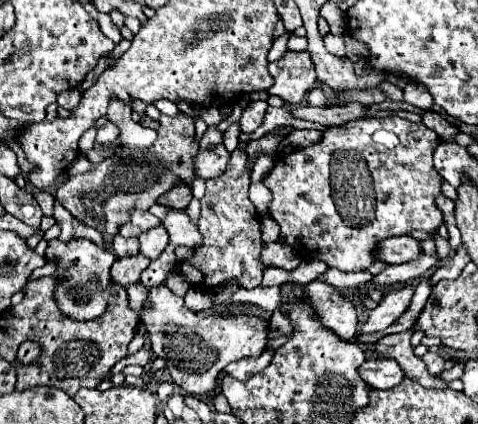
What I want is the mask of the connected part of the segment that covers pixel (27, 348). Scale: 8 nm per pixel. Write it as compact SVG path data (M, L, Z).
M26 341L26 343L22 343L20 349L18 349L18 359L20 359L22 363L30 363L30 361L34 361L38 355L40 355L40 351L38 351L38 343L30 343L30 341Z

